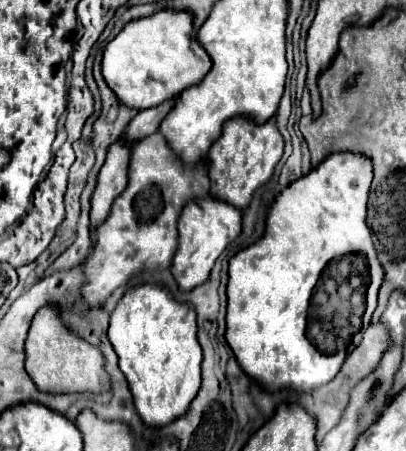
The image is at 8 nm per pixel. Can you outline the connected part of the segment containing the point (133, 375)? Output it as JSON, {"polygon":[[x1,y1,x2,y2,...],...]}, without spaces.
{"polygon":[[140,284,126,290,120,298,118,306,110,314,110,328,108,338,120,358,120,368,128,378,130,392,134,396,134,406,140,418,148,426,166,426,174,418,180,418,190,402,196,398,200,388,200,362,202,362,202,348,196,338,196,310,182,302,176,302,174,296,156,284]]}

